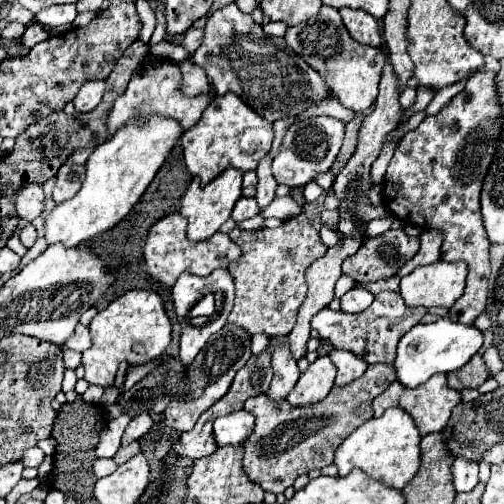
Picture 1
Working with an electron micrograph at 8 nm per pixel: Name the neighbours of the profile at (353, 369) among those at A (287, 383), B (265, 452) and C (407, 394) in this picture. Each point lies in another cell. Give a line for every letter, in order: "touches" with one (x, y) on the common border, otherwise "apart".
A: apart
B: touches (354, 379)
C: apart

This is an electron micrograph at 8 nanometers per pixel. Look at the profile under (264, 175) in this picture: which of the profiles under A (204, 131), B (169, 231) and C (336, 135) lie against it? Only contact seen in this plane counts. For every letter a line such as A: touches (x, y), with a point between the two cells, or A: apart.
A: touches (260, 159)
B: apart
C: touches (272, 173)

